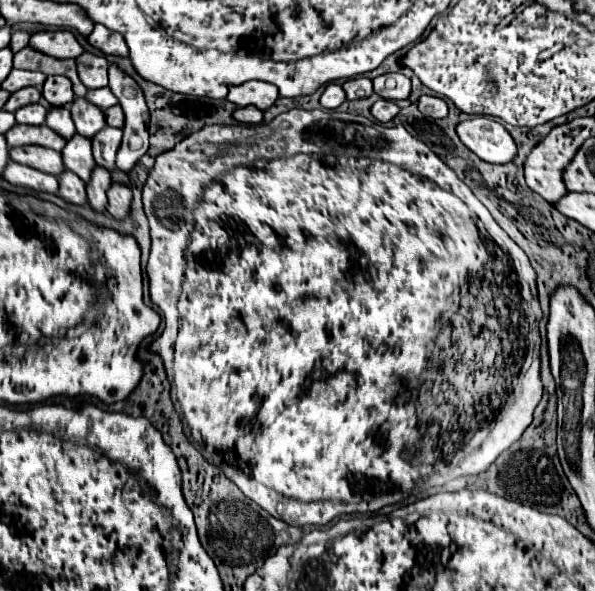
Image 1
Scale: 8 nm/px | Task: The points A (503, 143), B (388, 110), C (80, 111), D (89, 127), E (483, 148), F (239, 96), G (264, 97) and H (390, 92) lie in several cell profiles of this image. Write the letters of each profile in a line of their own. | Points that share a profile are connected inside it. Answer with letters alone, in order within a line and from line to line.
A E
B
C D
F G
H

